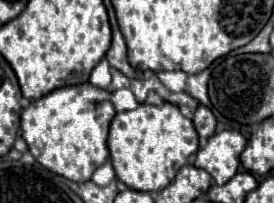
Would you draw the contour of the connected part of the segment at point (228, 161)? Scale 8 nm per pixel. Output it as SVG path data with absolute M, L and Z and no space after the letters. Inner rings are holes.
M237 131L215 133L197 151L195 167L205 169L217 185L225 185L225 181L229 181L239 169L239 155L245 145L245 137Z

